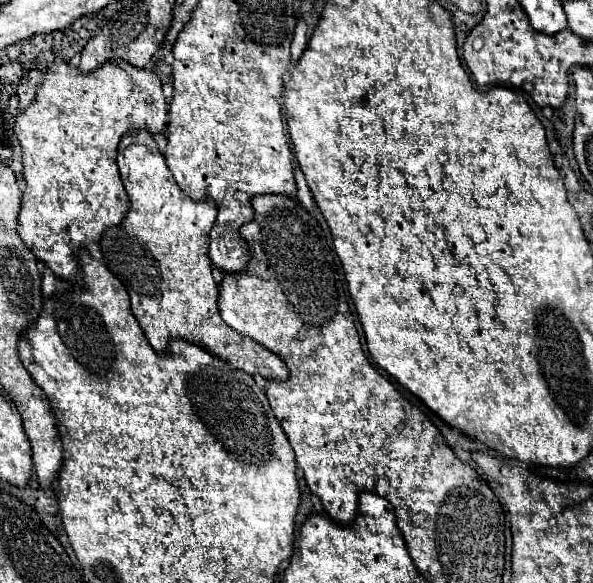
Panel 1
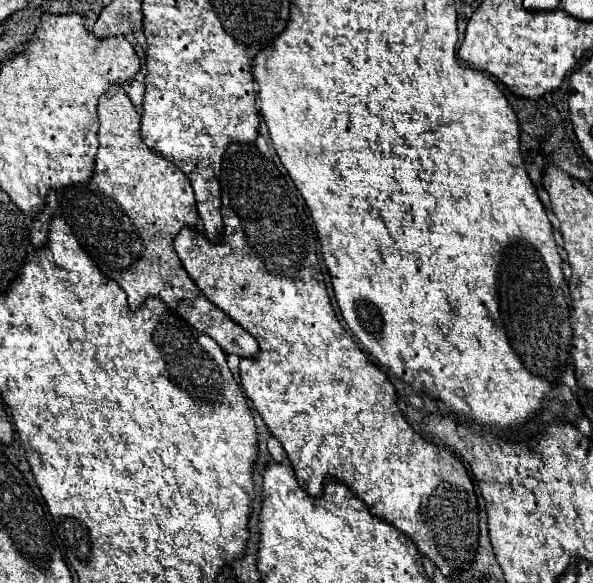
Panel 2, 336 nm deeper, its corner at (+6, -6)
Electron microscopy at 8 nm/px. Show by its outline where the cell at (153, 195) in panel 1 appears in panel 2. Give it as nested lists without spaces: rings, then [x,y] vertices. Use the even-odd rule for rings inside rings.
[[[112,84],[108,90],[106,90],[106,94],[102,94],[100,96],[100,102],[98,102],[98,118],[100,118],[100,128],[98,128],[98,142],[100,142],[100,148],[98,148],[98,154],[96,154],[96,162],[94,162],[94,174],[92,174],[92,180],[90,182],[86,182],[86,184],[74,184],[74,186],[70,186],[70,188],[64,188],[64,190],[60,190],[58,192],[58,198],[60,198],[60,208],[62,208],[62,216],[64,216],[64,220],[68,222],[68,226],[72,228],[72,232],[74,232],[74,236],[78,238],[78,242],[82,244],[82,248],[88,252],[88,256],[96,262],[96,266],[108,276],[108,278],[112,278],[114,282],[118,282],[120,286],[122,286],[122,290],[126,292],[126,296],[128,296],[128,304],[132,306],[132,308],[138,308],[146,298],[150,298],[150,296],[154,296],[154,298],[160,298],[160,300],[164,300],[172,310],[176,310],[184,320],[188,320],[196,330],[200,330],[200,332],[204,332],[204,334],[208,334],[210,338],[214,338],[218,344],[220,344],[220,348],[224,350],[224,352],[232,352],[232,354],[238,354],[240,358],[246,358],[246,356],[254,356],[256,354],[256,350],[258,350],[258,342],[254,340],[254,336],[250,336],[250,332],[246,332],[242,326],[238,326],[228,314],[224,314],[220,308],[216,308],[202,292],[200,292],[200,288],[194,284],[194,280],[188,276],[188,272],[184,270],[184,266],[182,266],[182,262],[180,262],[180,258],[176,256],[176,252],[174,252],[174,246],[172,246],[172,240],[176,238],[176,234],[184,228],[184,226],[190,226],[190,228],[194,228],[194,224],[196,224],[196,218],[198,218],[198,212],[196,212],[196,202],[194,202],[194,192],[192,192],[192,186],[190,186],[190,180],[184,176],[184,172],[180,172],[174,164],[170,164],[168,160],[164,160],[162,156],[154,156],[154,152],[152,150],[148,150],[146,148],[146,144],[140,140],[140,114],[136,112],[136,108],[134,108],[134,104],[130,102],[130,98],[128,98],[128,94],[126,94],[126,90],[120,86],[120,84]]]

